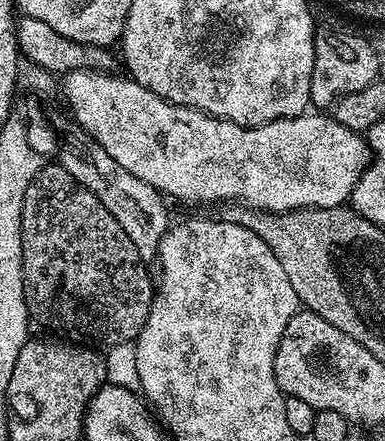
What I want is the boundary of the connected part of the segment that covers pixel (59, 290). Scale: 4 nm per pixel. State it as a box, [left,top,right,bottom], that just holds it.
[21,162,153,345]

